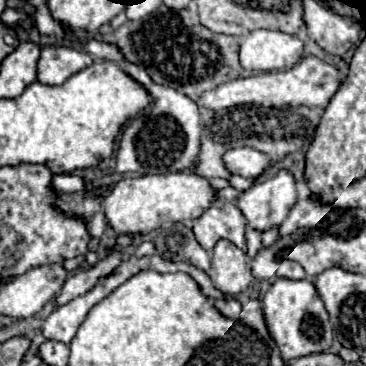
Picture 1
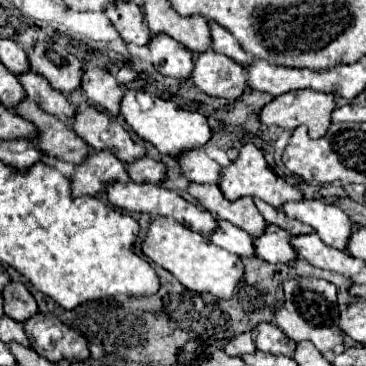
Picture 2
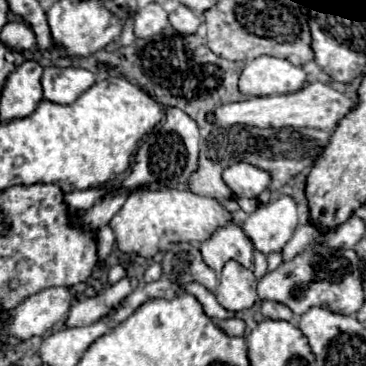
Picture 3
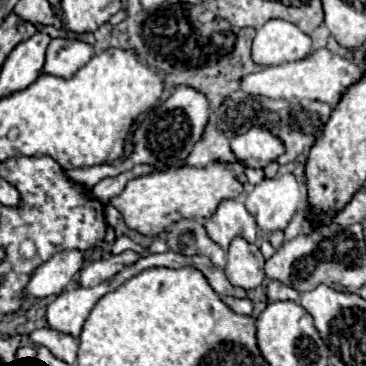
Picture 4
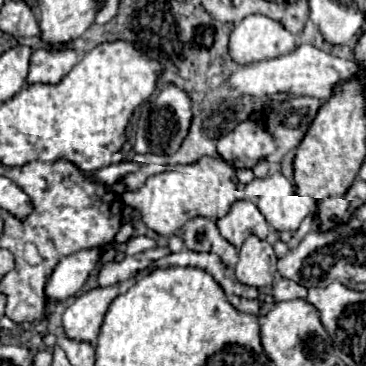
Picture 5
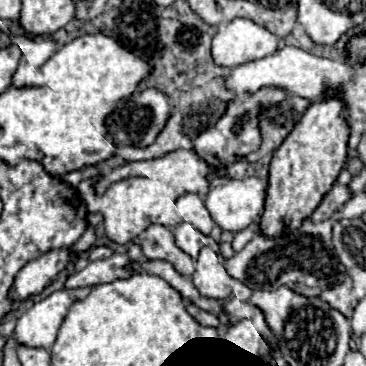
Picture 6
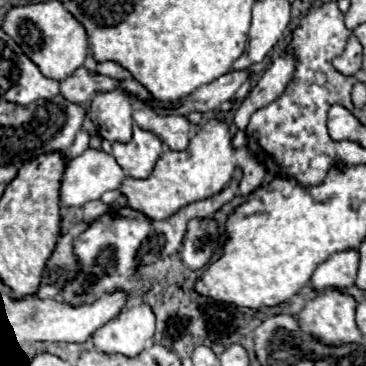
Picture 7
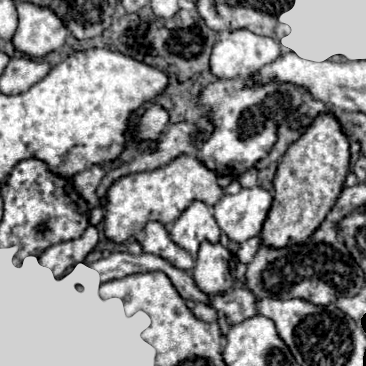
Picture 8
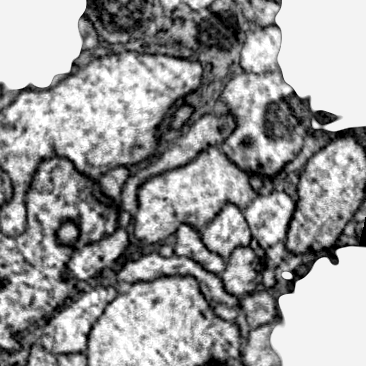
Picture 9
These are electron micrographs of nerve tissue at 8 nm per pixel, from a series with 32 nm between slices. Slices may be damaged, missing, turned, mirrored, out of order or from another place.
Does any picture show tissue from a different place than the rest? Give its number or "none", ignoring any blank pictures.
2

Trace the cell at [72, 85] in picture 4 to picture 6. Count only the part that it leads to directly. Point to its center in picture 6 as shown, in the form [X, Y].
[74, 123]

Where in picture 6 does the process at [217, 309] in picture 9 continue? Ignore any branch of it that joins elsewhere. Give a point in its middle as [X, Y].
[205, 319]

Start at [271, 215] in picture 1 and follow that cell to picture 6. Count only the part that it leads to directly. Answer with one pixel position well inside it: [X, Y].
[236, 207]

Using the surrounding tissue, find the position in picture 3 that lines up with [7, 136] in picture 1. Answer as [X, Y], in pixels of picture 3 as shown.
[22, 155]

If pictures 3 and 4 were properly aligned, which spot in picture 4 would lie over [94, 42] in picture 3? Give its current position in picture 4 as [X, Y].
[101, 12]

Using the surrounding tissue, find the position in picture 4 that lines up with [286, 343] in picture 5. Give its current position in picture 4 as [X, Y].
[280, 347]

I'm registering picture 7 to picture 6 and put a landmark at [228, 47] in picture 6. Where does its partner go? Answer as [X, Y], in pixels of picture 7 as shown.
[138, 327]

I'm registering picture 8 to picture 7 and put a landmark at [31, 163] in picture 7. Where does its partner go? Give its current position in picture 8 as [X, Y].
[297, 237]

